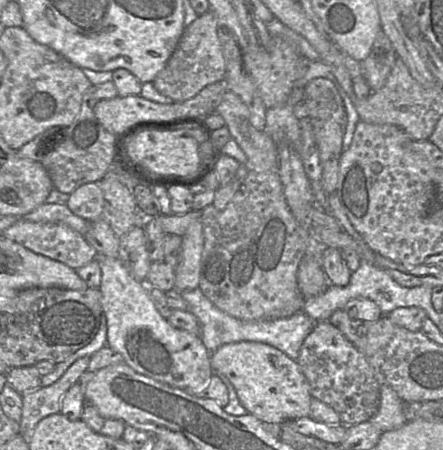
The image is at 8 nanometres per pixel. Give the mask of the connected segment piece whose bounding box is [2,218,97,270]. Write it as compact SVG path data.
M20 218L2 233L2 237L22 245L26 249L77 270L97 258L96 250L85 236L63 223L40 223Z

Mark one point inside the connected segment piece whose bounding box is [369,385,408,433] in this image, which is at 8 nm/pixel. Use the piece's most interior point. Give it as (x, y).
(389, 415)

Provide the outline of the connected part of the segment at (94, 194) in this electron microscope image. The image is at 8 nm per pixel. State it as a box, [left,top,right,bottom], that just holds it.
[66,183,104,222]

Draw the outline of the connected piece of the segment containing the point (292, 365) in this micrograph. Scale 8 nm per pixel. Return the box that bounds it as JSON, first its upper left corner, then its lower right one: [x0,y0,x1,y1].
[210,342,309,424]

